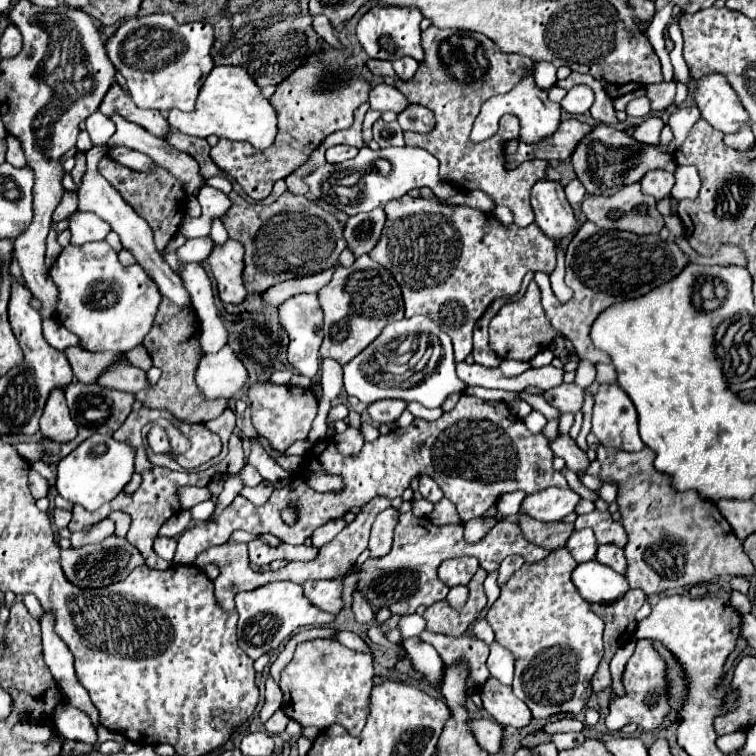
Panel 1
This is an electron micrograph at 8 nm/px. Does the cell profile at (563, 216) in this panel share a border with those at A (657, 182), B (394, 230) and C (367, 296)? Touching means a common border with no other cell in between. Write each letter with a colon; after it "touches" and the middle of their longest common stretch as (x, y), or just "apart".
A: apart
B: touches (543, 231)
C: apart

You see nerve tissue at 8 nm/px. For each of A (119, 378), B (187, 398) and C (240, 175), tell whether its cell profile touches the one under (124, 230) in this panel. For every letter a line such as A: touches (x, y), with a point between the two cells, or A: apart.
A: apart
B: touches (178, 305)
C: apart

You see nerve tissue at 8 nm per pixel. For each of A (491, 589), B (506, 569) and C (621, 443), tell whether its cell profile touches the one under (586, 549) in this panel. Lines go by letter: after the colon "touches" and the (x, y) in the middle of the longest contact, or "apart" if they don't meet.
A: apart
B: apart
C: apart

